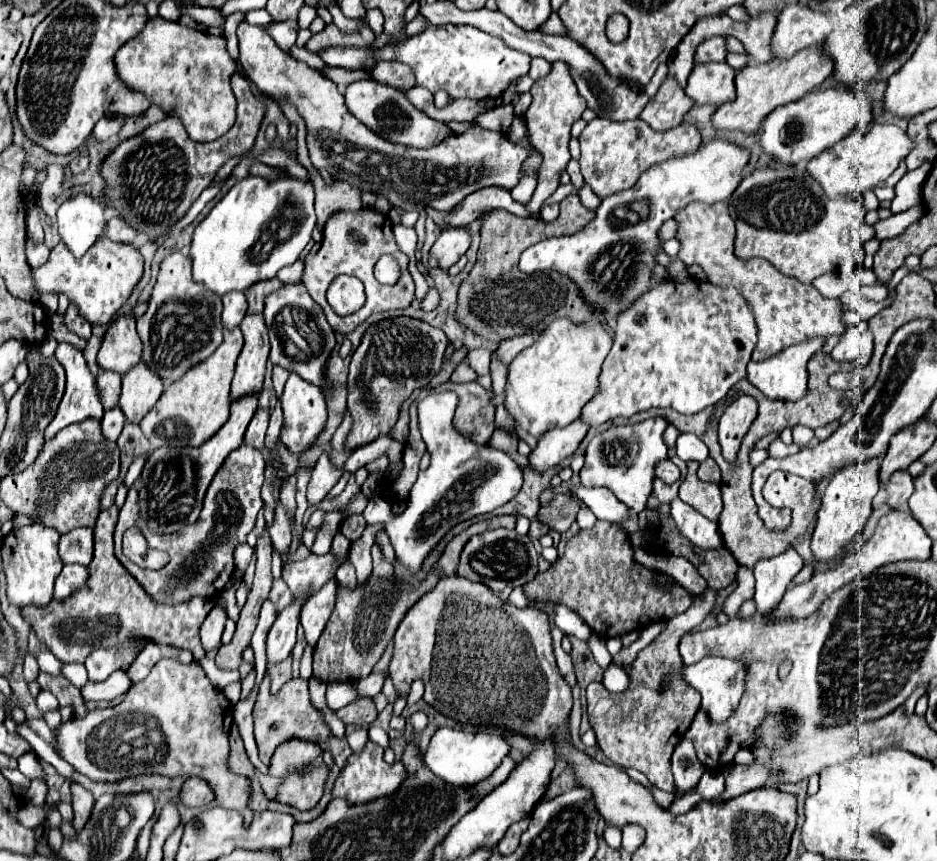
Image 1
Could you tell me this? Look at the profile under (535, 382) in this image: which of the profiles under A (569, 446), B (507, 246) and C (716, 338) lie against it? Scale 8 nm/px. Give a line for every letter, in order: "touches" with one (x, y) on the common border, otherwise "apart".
A: touches (557, 427)
B: touches (557, 319)
C: touches (598, 376)

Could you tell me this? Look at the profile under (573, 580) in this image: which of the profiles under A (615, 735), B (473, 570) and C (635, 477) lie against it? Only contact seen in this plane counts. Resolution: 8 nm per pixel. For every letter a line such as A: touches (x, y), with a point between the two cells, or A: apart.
A: touches (683, 611)
B: touches (531, 579)
C: touches (625, 529)

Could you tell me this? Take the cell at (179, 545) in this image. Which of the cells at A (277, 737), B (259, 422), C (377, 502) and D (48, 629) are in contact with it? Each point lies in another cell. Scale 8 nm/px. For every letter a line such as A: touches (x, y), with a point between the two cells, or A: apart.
A: apart
B: touches (252, 447)
C: apart
D: touches (138, 581)

